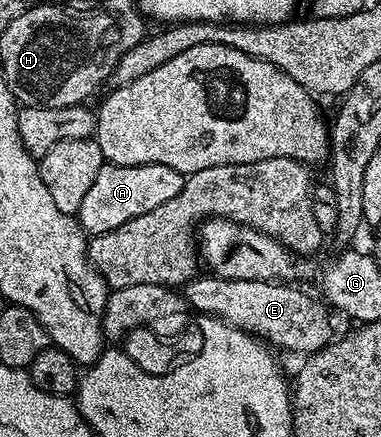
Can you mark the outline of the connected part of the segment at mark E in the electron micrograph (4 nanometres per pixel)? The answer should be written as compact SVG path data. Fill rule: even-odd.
M205 273L200 277L194 277L189 280L188 283L184 284L183 287L183 299L186 304L189 303L198 311L198 316L201 317L212 317L214 319L222 319L227 325L231 325L235 329L240 331L246 331L248 335L255 335L259 339L264 339L266 343L272 345L274 348L280 349L280 347L286 347L289 351L294 351L295 354L301 355L300 357L308 357L314 355L316 351L321 351L323 348L329 346L335 338L335 332L333 332L333 327L329 324L329 315L331 316L331 311L328 306L320 298L312 299L305 291L300 291L299 288L293 287L297 285L290 285L285 281L274 281L268 283L267 281L239 281L238 279L221 279L219 276L212 273Z

